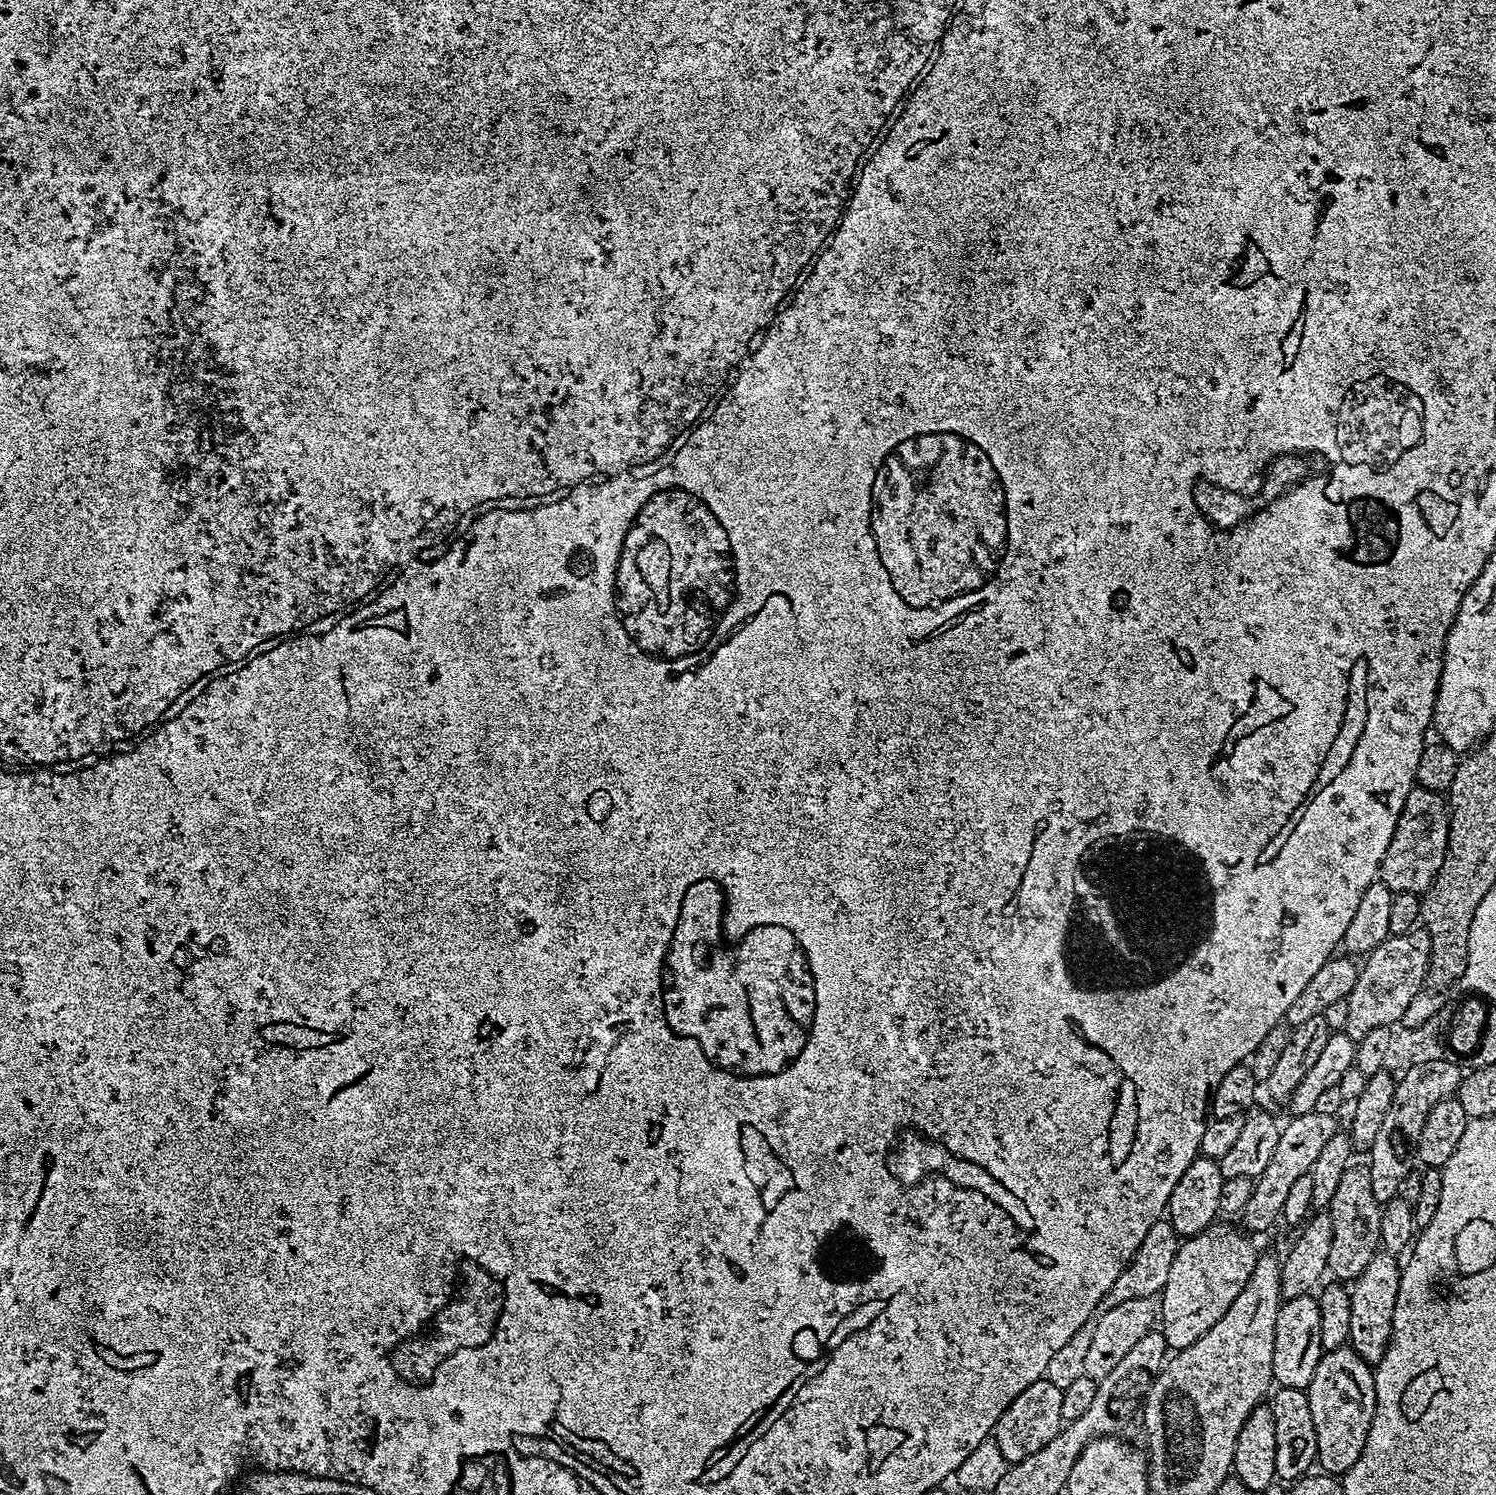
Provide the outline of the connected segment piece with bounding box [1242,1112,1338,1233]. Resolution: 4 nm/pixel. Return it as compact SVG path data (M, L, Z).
M1311 1112L1292 1116L1289 1121L1289 1124L1285 1123L1281 1127L1278 1146L1270 1158L1270 1166L1266 1166L1266 1170L1262 1170L1262 1174L1255 1177L1254 1194L1250 1194L1250 1202L1246 1202L1244 1207L1242 1221L1244 1220L1245 1225L1243 1224L1243 1227L1249 1233L1264 1232L1275 1220L1281 1219L1280 1211L1286 1202L1287 1192L1294 1187L1295 1180L1308 1175L1313 1162L1318 1159L1318 1154L1322 1151L1322 1146L1326 1146L1328 1139L1338 1132L1337 1117L1330 1114Z

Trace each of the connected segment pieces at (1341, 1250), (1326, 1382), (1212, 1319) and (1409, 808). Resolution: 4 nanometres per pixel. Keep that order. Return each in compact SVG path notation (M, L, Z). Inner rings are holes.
M1349 1170L1342 1174L1338 1187L1334 1190L1334 1198L1330 1198L1326 1214L1330 1218L1330 1226L1334 1226L1334 1238L1330 1242L1330 1258L1328 1272L1336 1275L1340 1282L1351 1282L1366 1270L1370 1258L1374 1258L1381 1247L1379 1236L1379 1218L1381 1201L1376 1199L1374 1186L1370 1186L1370 1174L1366 1170Z
M1343 1346L1325 1351L1314 1370L1314 1378L1307 1386L1310 1398L1310 1415L1314 1417L1314 1434L1318 1434L1318 1450L1316 1459L1325 1473L1337 1478L1358 1462L1358 1454L1362 1454L1362 1446L1366 1446L1366 1438L1370 1434L1370 1426L1376 1413L1376 1373L1373 1365L1366 1363L1350 1346Z
M1223 1222L1211 1224L1204 1232L1187 1237L1178 1254L1174 1254L1170 1278L1166 1278L1166 1286L1158 1296L1158 1324L1169 1349L1186 1348L1202 1338L1242 1293L1258 1252L1252 1249L1249 1237L1237 1228Z
M1413 786L1410 794L1406 794L1406 802L1402 802L1402 814L1398 814L1394 838L1390 838L1390 846L1386 846L1378 879L1393 894L1400 892L1422 894L1434 882L1438 866L1442 866L1447 841L1448 805L1445 797L1434 790Z

